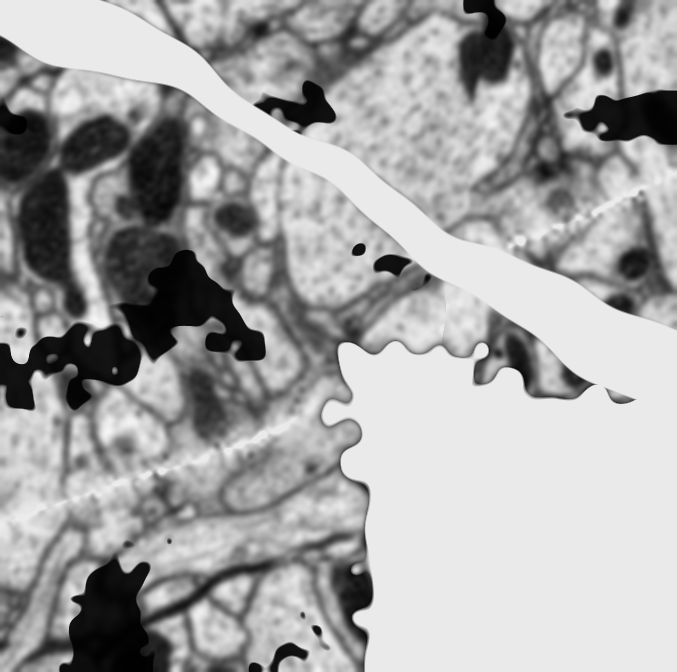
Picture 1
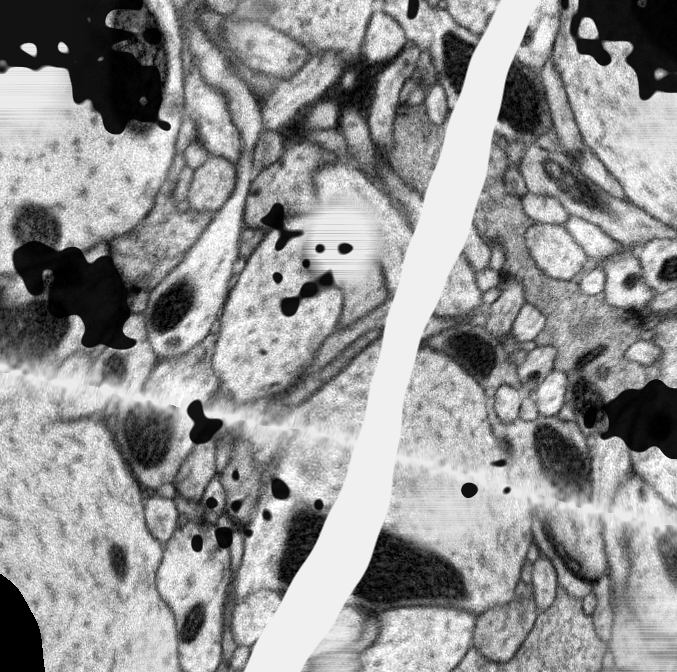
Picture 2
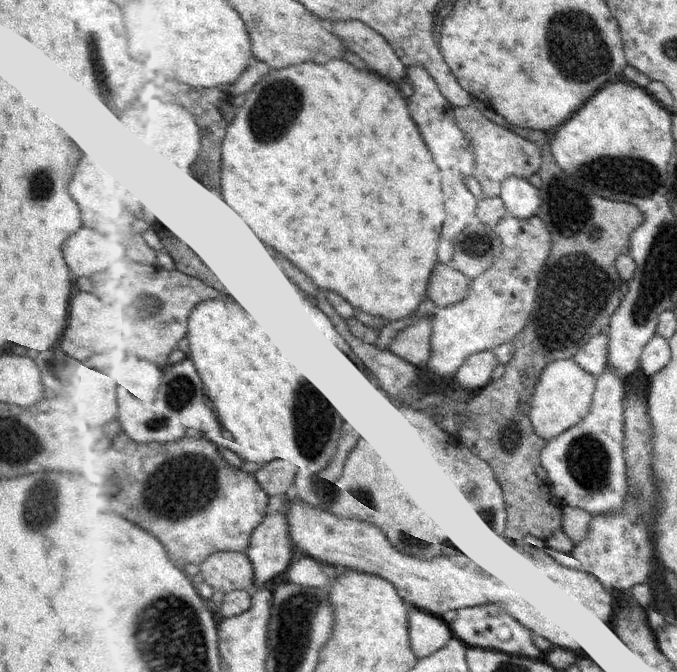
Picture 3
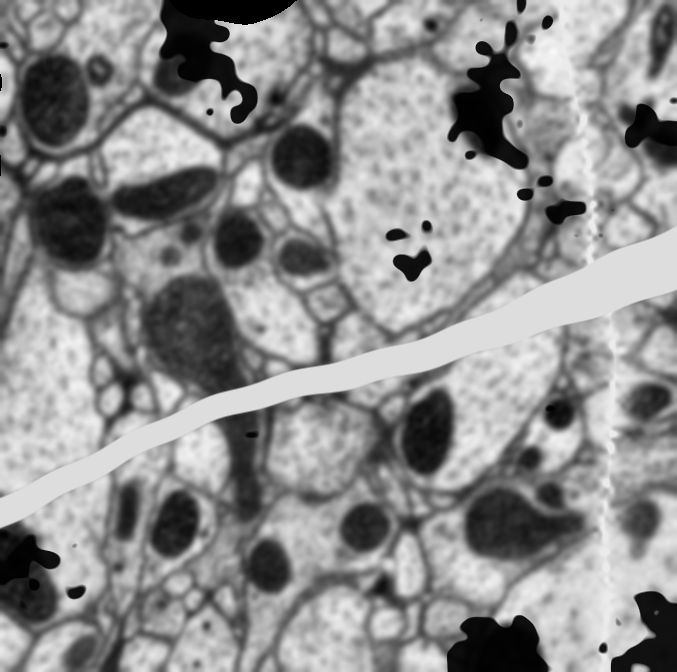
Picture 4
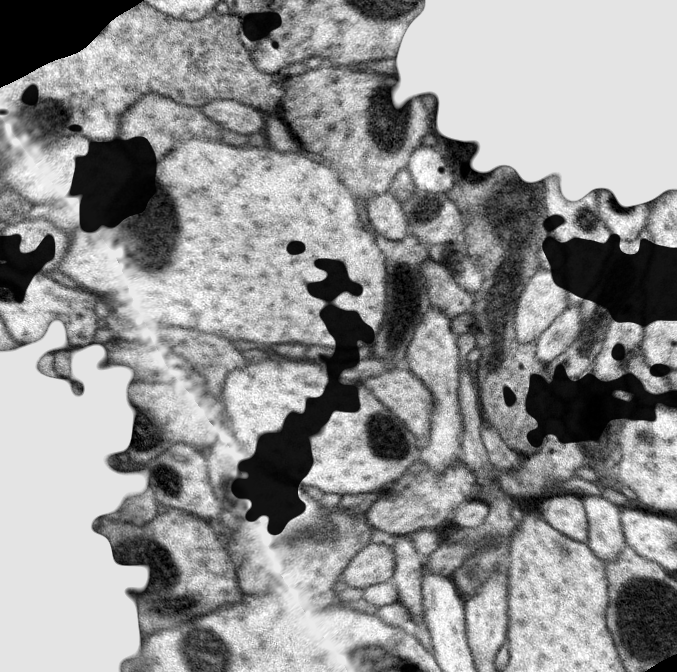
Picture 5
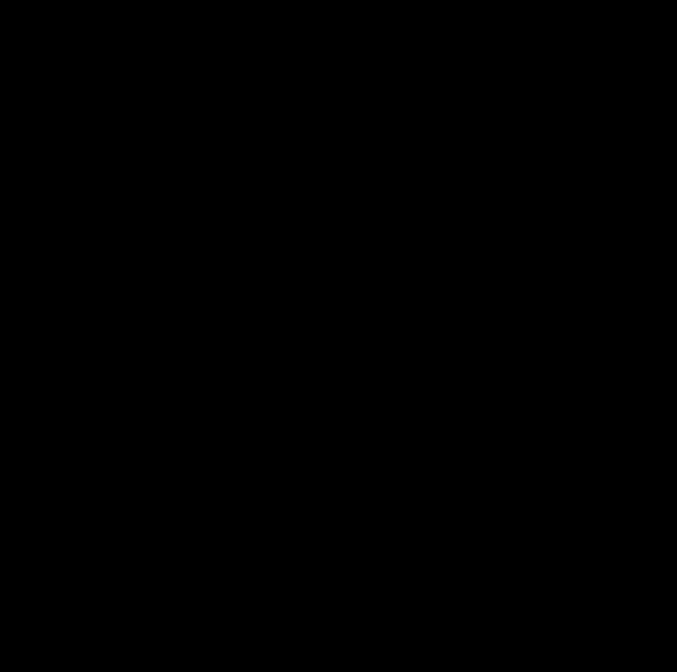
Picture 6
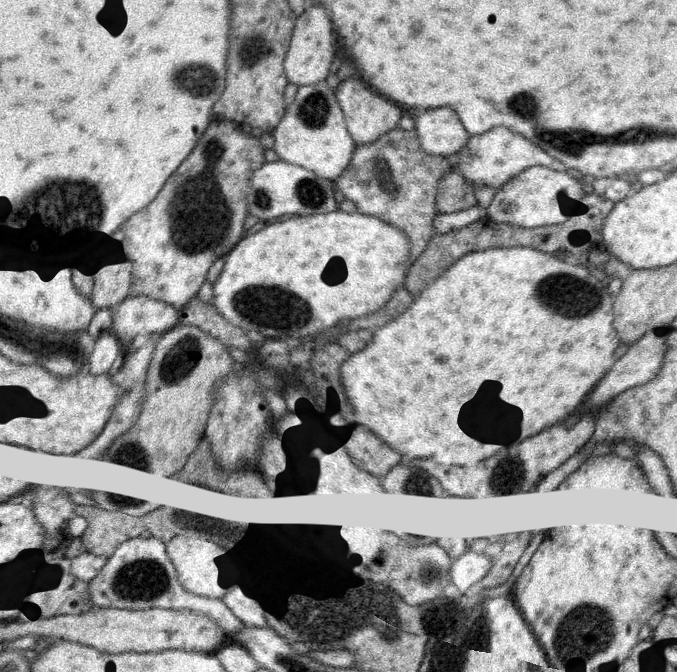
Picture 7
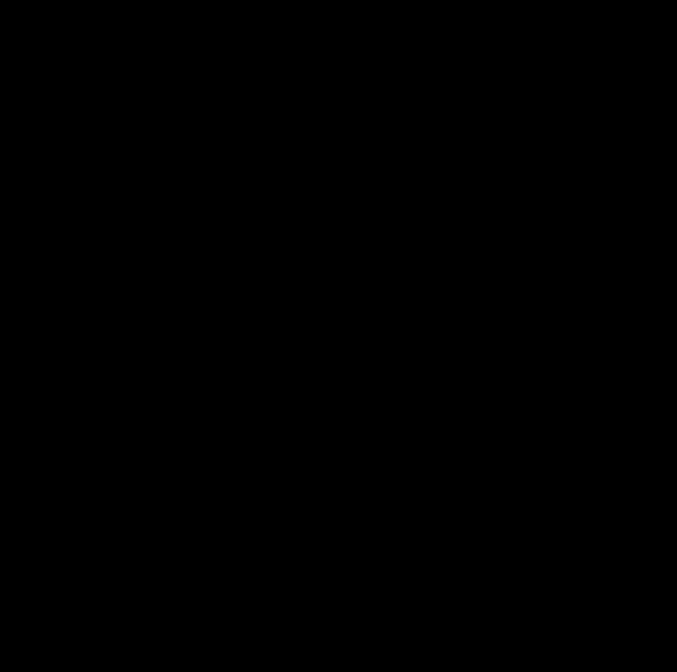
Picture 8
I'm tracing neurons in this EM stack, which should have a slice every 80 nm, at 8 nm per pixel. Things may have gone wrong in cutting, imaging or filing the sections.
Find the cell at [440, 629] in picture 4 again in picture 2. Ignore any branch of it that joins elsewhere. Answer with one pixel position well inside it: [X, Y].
[211, 183]

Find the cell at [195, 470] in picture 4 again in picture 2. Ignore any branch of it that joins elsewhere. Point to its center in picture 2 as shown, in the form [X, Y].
[559, 256]

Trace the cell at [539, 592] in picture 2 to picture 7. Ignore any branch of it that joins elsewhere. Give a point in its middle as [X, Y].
[635, 368]

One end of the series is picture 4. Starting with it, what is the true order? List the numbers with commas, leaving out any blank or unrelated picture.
4, 7, 3, 1, 5, 2

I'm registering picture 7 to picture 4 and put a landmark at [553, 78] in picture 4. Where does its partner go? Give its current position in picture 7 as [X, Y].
[631, 233]

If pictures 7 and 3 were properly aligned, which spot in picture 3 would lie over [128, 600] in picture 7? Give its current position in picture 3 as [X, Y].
[615, 481]

